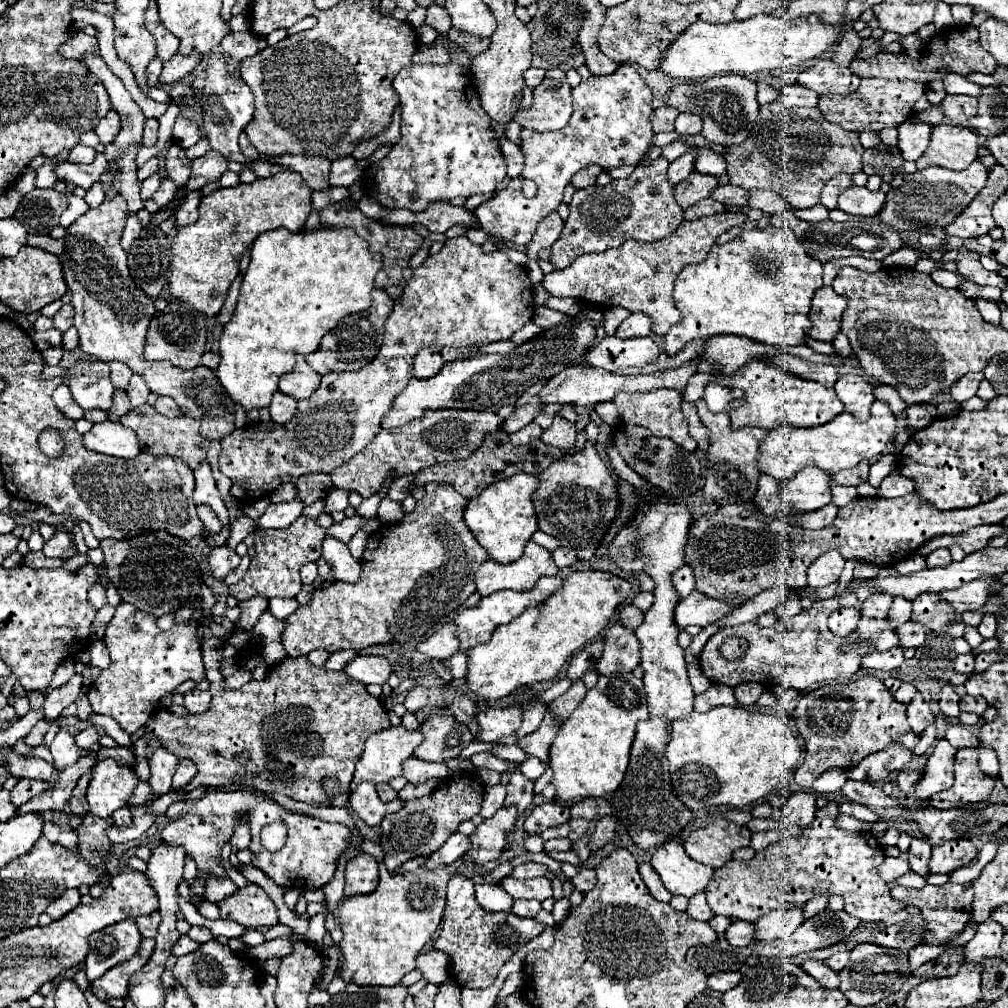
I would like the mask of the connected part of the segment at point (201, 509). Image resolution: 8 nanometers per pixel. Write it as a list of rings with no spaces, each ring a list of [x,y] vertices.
[[[199,505],[199,507],[197,507],[197,515],[199,515],[201,523],[203,523],[205,539],[209,539],[209,537],[213,537],[213,535],[217,535],[217,533],[221,531],[221,521],[219,521],[219,517],[215,515],[213,509],[207,509],[205,505]]]

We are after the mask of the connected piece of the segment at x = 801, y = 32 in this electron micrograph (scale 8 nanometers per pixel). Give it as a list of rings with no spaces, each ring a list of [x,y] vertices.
[[[755,15],[727,25],[695,21],[661,53],[657,69],[669,77],[685,81],[709,79],[723,73],[751,75],[771,69],[787,69],[827,51],[827,47],[839,37],[841,27],[843,25],[825,25],[815,15],[791,21],[783,21],[773,15]]]

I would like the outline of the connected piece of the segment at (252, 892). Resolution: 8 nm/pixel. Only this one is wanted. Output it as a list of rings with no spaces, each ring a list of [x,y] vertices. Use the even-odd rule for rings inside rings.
[[[253,883],[239,889],[239,893],[223,899],[217,905],[221,911],[221,919],[235,921],[247,929],[273,927],[277,923],[277,911],[273,901],[261,887]]]

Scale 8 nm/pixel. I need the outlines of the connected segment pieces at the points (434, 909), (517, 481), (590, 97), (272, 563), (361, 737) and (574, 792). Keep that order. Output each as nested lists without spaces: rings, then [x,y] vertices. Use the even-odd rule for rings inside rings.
[[[463,857],[449,865],[441,865],[433,871],[427,871],[419,867],[415,873],[403,873],[395,875],[387,871],[387,867],[381,863],[379,865],[379,885],[373,893],[367,895],[353,895],[347,897],[341,903],[339,909],[339,927],[343,931],[343,941],[341,941],[341,951],[343,951],[343,971],[341,977],[345,983],[355,981],[357,985],[397,985],[405,973],[415,969],[415,957],[419,955],[421,947],[431,939],[431,935],[439,929],[441,925],[441,915],[445,909],[445,895],[447,895],[447,883],[451,875],[457,873],[457,869],[465,863]]]
[[[517,473],[509,479],[495,481],[495,485],[489,485],[483,489],[483,493],[475,499],[471,499],[463,511],[463,519],[473,533],[473,537],[479,541],[479,545],[489,553],[491,561],[497,563],[513,563],[523,555],[525,543],[531,539],[531,533],[535,533],[537,517],[531,503],[531,495],[537,489],[537,477],[527,473]]]
[[[619,65],[611,75],[591,75],[589,79],[583,79],[573,89],[573,115],[567,127],[549,133],[521,129],[519,149],[525,157],[523,175],[511,179],[509,187],[475,209],[481,229],[519,247],[527,245],[537,223],[557,209],[565,187],[579,169],[591,163],[603,169],[615,169],[621,165],[637,165],[641,161],[655,135],[649,121],[651,113],[651,89],[633,65]],[[523,179],[531,179],[539,187],[533,199],[527,199],[521,191]]]
[[[305,517],[295,519],[287,529],[279,529],[279,531],[269,529],[263,533],[255,533],[257,555],[251,561],[245,577],[239,583],[229,587],[231,595],[237,601],[247,601],[257,595],[261,595],[265,599],[273,599],[273,597],[291,599],[291,597],[295,597],[301,589],[299,569],[301,569],[301,565],[319,559],[319,549],[321,549],[323,539],[325,539],[325,529],[317,527],[313,519],[305,519]]]
[[[211,637],[207,641],[203,641],[201,645],[203,649],[203,663],[205,663],[205,669],[207,669],[207,681],[209,681],[209,691],[213,695],[213,701],[211,701],[211,707],[207,713],[201,713],[201,715],[191,715],[191,713],[185,713],[185,715],[177,715],[169,709],[161,709],[161,711],[155,711],[149,721],[145,723],[145,733],[155,737],[157,741],[161,741],[163,745],[167,745],[169,749],[175,749],[175,753],[179,753],[179,757],[187,757],[191,761],[195,761],[197,765],[197,777],[191,779],[189,785],[185,785],[183,789],[171,789],[169,793],[189,793],[197,787],[227,787],[227,785],[243,785],[243,787],[253,787],[261,793],[283,793],[295,801],[305,801],[313,807],[323,807],[323,805],[345,805],[347,803],[347,797],[349,797],[349,781],[353,777],[353,771],[355,771],[355,763],[357,759],[361,757],[363,753],[363,743],[365,739],[375,733],[375,731],[383,731],[387,727],[391,727],[389,723],[389,715],[387,711],[383,709],[383,705],[379,703],[377,697],[371,697],[365,689],[365,685],[359,685],[357,681],[347,681],[347,677],[343,677],[341,671],[327,671],[327,669],[321,669],[321,667],[315,667],[313,663],[307,661],[307,657],[287,657],[285,661],[273,665],[267,673],[265,679],[261,681],[251,681],[247,685],[243,685],[241,689],[227,689],[225,687],[225,677],[221,673],[221,655],[223,655],[223,643],[217,639],[217,637]]]
[[[615,673],[609,677],[601,677],[595,687],[591,687],[585,695],[585,699],[579,703],[579,707],[563,721],[555,741],[549,749],[549,765],[553,769],[553,785],[557,787],[557,797],[565,803],[577,801],[583,797],[603,797],[607,793],[613,793],[627,771],[629,765],[629,753],[635,739],[635,727],[639,721],[649,719],[649,707],[645,699],[643,681],[637,679],[633,673]]]

